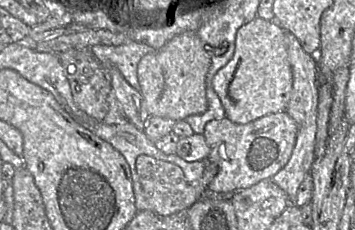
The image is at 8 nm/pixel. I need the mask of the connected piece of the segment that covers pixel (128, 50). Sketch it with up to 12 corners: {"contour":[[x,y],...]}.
{"contour":[[133,40],[90,50],[139,91],[138,63],[153,47]]}

